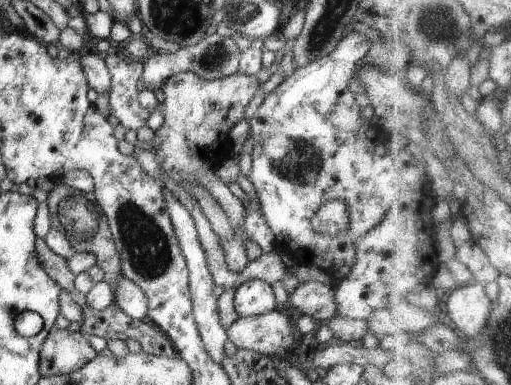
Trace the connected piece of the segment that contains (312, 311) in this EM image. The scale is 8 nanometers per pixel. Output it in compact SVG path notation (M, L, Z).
M302 282L297 285L294 292L289 295L288 305L297 308L301 314L315 318L317 324L325 324L337 316L337 302L335 302L334 287L317 282Z

